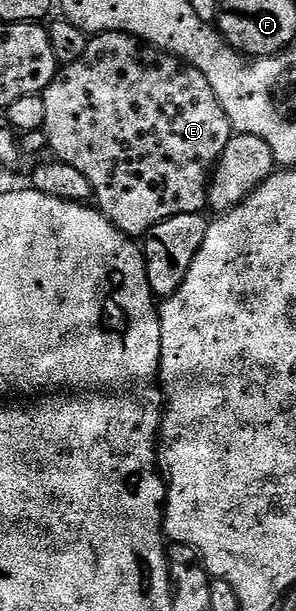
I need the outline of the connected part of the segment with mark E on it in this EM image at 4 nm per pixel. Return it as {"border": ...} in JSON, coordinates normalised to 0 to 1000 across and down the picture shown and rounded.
{"border":[[[372,49],[361,56],[328,56],[301,61],[291,72],[291,85],[250,98],[250,105],[203,108],[193,113],[182,131],[149,147],[142,155],[155,170],[155,196],[145,216],[162,226],[162,245],[199,264],[236,268],[236,275],[264,275],[291,295],[311,303],[311,324],[341,350],[382,363],[389,370],[426,385],[483,386],[520,367],[561,360],[574,354],[615,354],[618,350],[672,350],[703,337],[703,300],[709,286],[733,265],[743,264],[750,249],[791,218],[764,183],[750,183],[750,170],[736,170],[736,157],[723,157],[723,144],[709,144],[709,131],[669,118],[635,101],[618,101],[584,88],[561,88],[551,82],[473,67],[446,56],[426,56],[416,49]]]}

